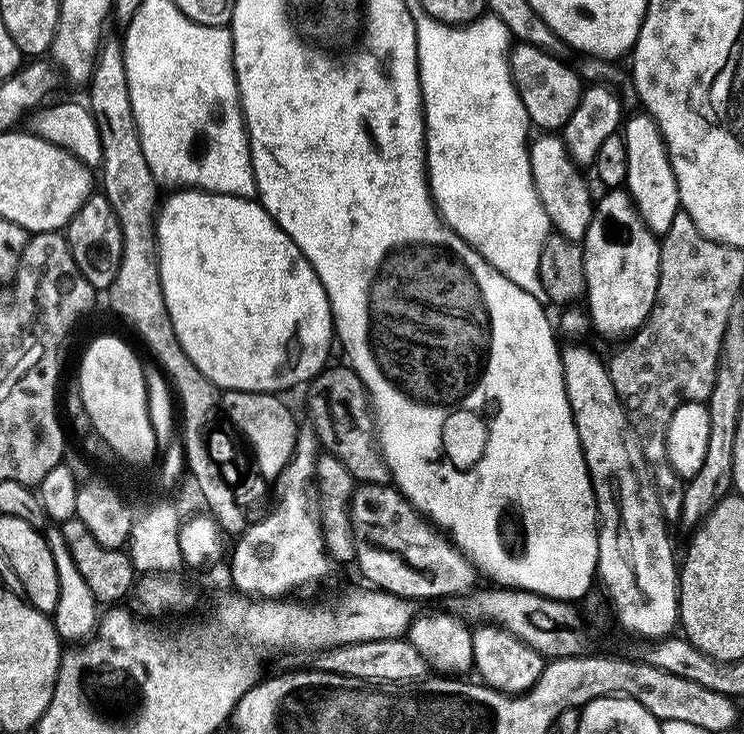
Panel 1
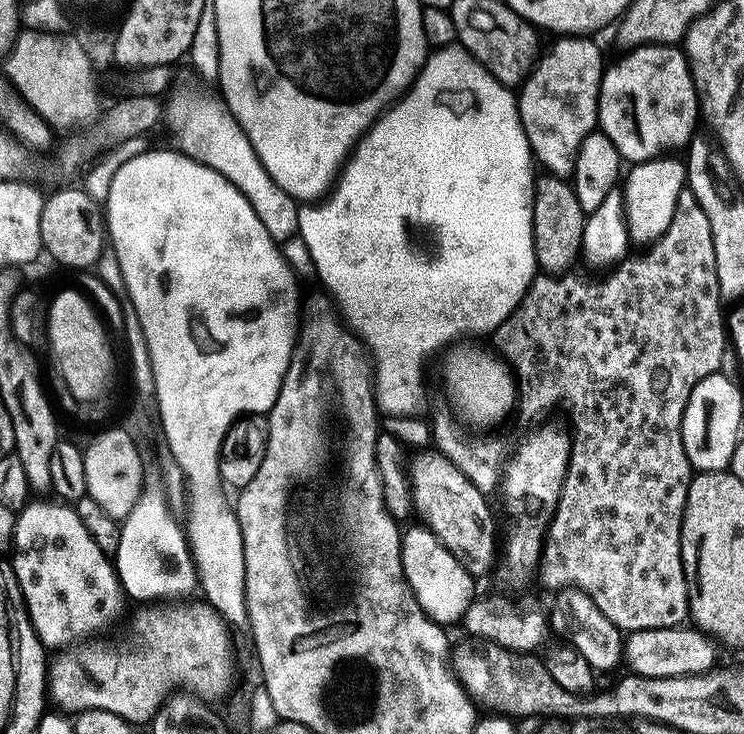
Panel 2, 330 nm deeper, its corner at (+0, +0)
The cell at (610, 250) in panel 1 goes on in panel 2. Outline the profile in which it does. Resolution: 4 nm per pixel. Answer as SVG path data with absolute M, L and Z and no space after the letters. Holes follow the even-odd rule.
M672 158L641 160L627 169L626 179L622 184L624 197L624 221L627 224L628 239L633 245L651 245L659 240L674 218L676 203L686 184L686 168L683 163Z

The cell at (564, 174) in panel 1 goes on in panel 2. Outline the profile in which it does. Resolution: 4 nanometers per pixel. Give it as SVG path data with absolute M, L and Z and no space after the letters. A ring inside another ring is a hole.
M568 34L552 49L545 51L537 59L535 68L532 69L527 80L524 81L518 92L518 107L520 121L532 148L532 154L537 165L540 164L553 176L561 178L571 177L576 165L576 155L582 142L597 127L598 113L600 110L600 79L604 77L606 60L600 57L600 48L595 44L595 39L585 38L580 34Z

